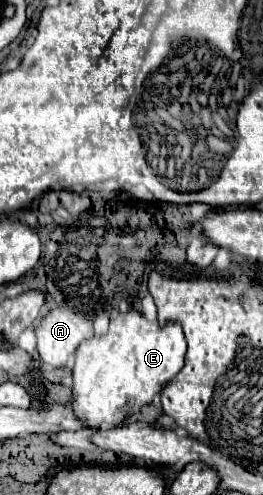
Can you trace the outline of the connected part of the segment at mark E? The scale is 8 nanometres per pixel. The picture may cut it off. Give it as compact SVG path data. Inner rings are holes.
M130 308L126 314L116 314L110 320L110 328L104 336L88 338L76 350L76 362L74 362L76 400L72 402L76 416L84 420L84 424L90 426L92 430L118 426L128 414L136 414L140 406L150 404L154 394L160 392L166 386L166 382L172 380L182 370L184 354L186 354L186 340L182 326L178 322L168 322L160 326L158 322L150 322L134 308Z

